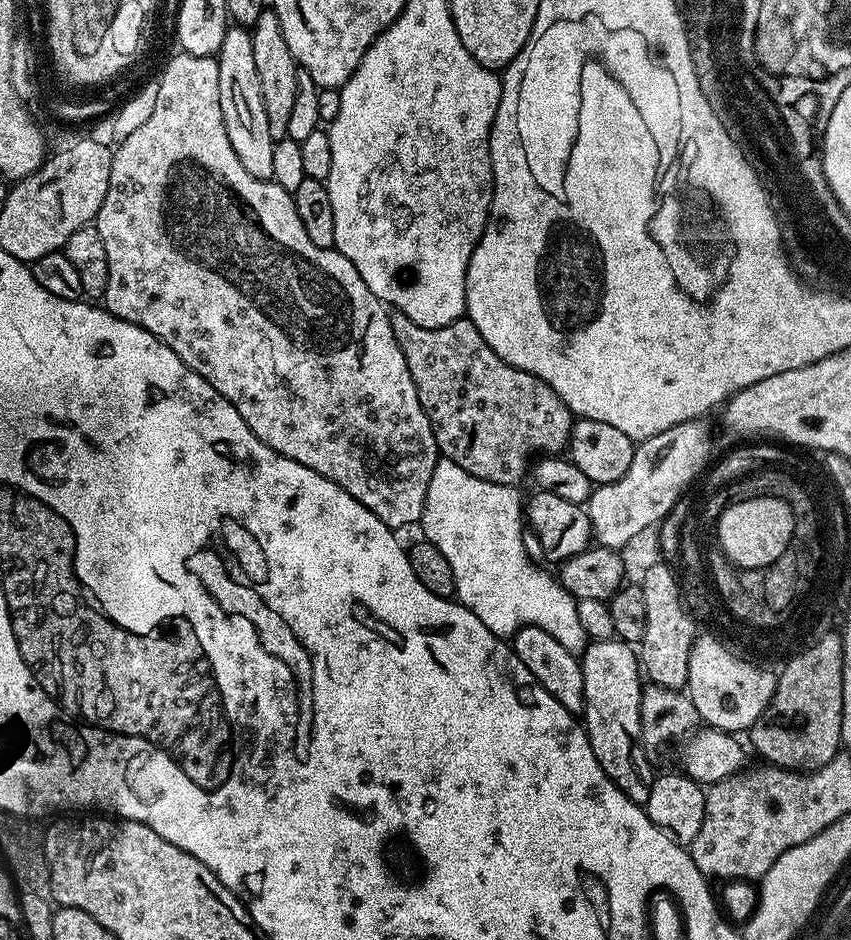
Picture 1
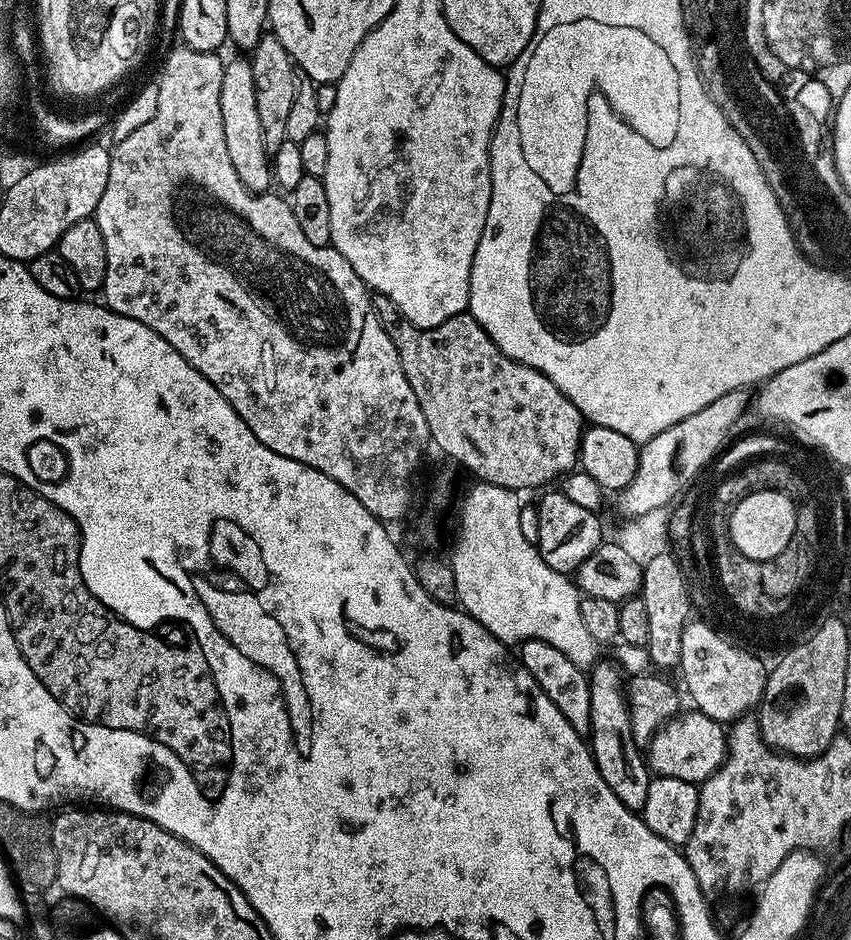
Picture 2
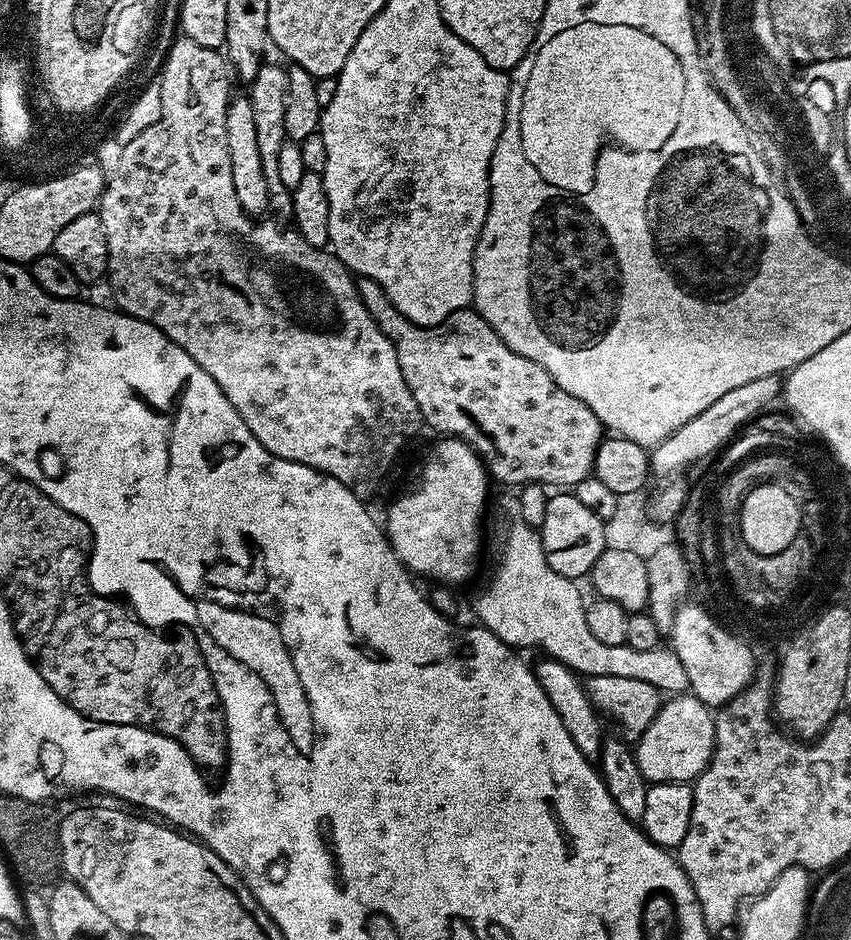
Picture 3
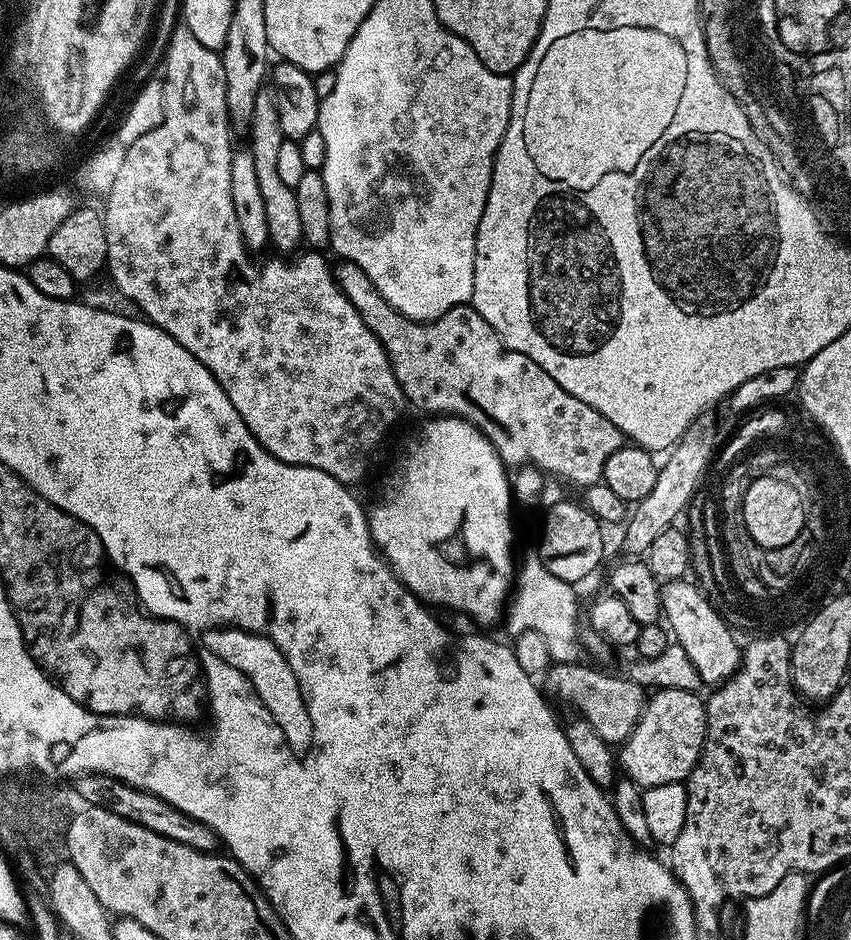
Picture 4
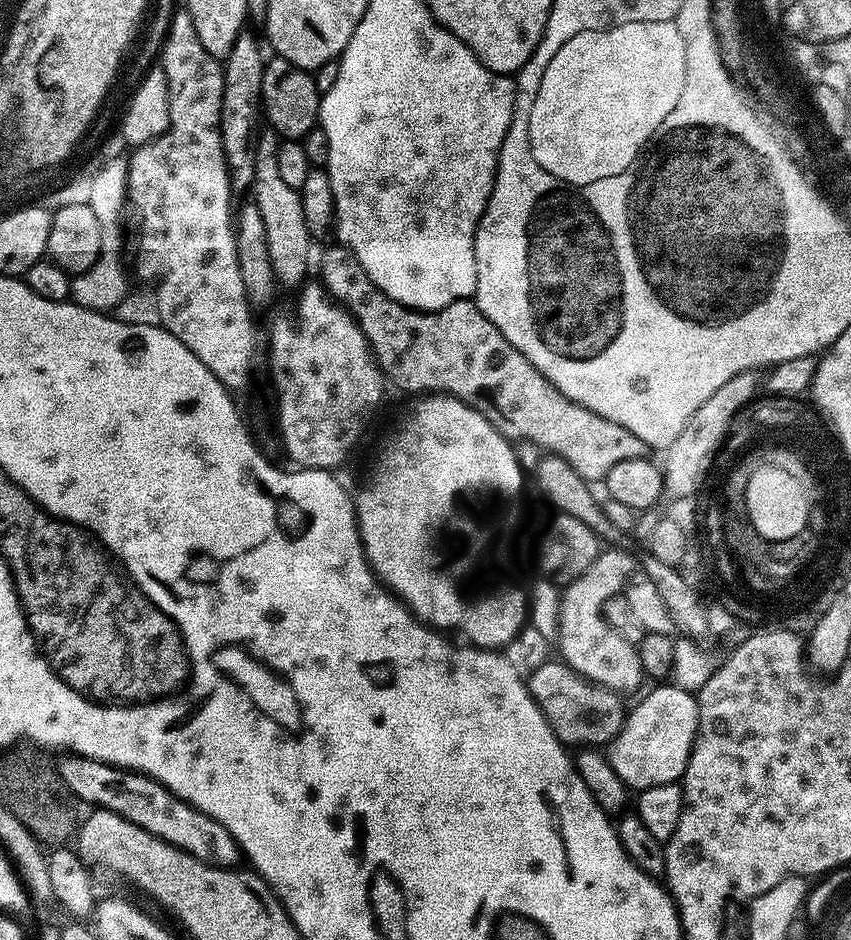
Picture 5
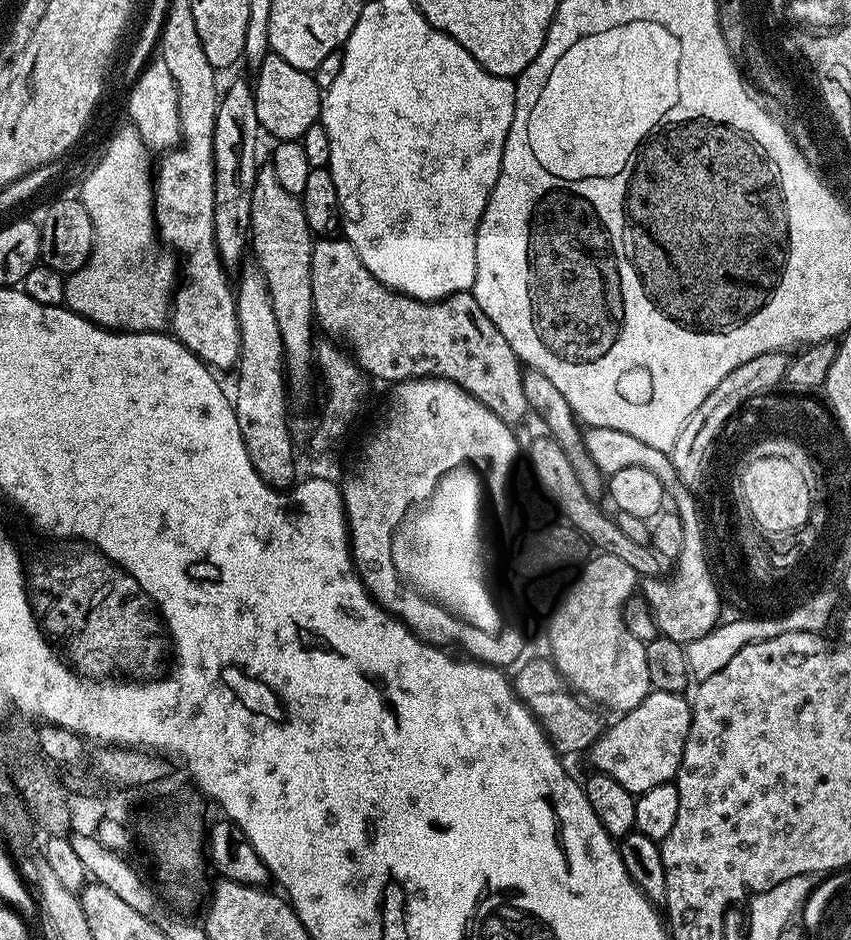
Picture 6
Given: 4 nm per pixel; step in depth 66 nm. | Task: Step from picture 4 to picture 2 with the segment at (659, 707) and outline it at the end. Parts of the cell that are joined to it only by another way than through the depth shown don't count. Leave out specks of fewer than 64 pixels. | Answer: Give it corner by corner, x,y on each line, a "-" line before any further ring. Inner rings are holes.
695,710
681,711
679,714
666,721
666,723
654,734
646,749
648,767
657,776
666,778
682,778
682,782
690,782
694,785
703,784
706,778
710,778
719,770
724,761
724,755
728,753
728,737
723,723
706,714

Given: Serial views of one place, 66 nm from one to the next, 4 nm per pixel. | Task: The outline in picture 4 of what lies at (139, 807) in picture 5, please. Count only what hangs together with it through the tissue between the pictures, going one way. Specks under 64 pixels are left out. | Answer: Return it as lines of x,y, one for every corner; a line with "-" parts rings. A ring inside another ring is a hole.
78,776
75,777
76,792
84,799
85,805
93,808
105,808
138,826
146,826
146,830
154,830
154,834
170,838
174,842
182,842
182,846
190,846
199,852
216,852
221,847
219,836
210,826
182,814
174,806
170,806
162,798
149,792
138,790
118,778
109,776

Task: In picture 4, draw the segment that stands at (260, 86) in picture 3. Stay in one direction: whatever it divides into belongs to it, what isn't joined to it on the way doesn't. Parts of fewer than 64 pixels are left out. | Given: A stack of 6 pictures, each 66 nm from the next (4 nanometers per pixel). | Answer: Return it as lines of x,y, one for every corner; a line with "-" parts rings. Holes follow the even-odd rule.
265,90
258,94
257,100
254,102
254,114
250,114
250,126
246,129
246,136
248,136
247,143
250,145
250,151
254,158
254,167
258,173
258,186
262,193
262,199
266,206
266,222
270,225
270,236
268,243
274,249
277,248
277,253
288,254
284,252
295,253
296,247
301,247
304,235
302,234
302,221
298,214
298,198
296,197
295,188
286,186
286,182
282,182
282,178
278,175
278,153
284,141
282,134
282,125
278,119
278,106
276,105
276,98
271,91

